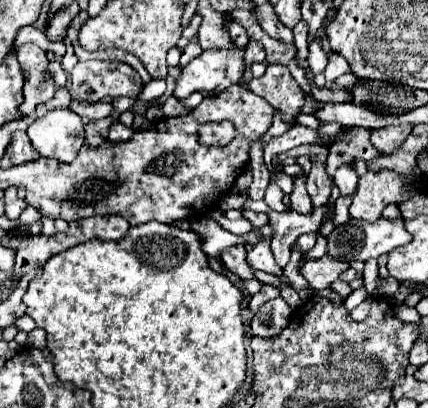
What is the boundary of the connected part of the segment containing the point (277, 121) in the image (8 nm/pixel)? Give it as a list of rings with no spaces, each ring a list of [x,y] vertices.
[[[274,111],[273,123],[266,134],[262,137],[264,147],[273,137],[277,137],[290,130],[294,124],[284,122],[282,114],[279,111]]]

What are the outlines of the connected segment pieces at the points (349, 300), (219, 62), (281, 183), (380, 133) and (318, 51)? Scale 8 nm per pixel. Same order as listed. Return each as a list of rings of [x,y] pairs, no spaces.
[[[362,286],[359,289],[354,290],[345,300],[344,305],[349,312],[360,305],[366,298],[367,292],[365,287]]]
[[[240,49],[234,51],[204,51],[200,57],[190,61],[180,69],[180,77],[176,79],[174,97],[186,99],[194,91],[202,95],[210,95],[216,91],[228,89],[232,83],[240,83],[244,75],[244,59]]]
[[[276,171],[270,175],[270,183],[278,185],[284,193],[292,193],[292,179],[284,171]]]
[[[400,125],[400,127],[382,127],[372,131],[372,145],[382,155],[392,155],[400,145],[406,141],[406,137],[412,133],[412,125]]]
[[[318,37],[310,43],[310,57],[308,57],[308,61],[310,61],[310,67],[312,67],[314,75],[320,73],[320,71],[324,71],[324,67],[326,67],[328,57],[326,57],[326,53],[322,51],[322,45],[320,45],[320,39],[318,39]]]

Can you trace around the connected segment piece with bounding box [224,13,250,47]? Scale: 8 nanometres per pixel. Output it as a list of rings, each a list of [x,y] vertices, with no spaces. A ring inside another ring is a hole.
[[[226,13],[226,21],[224,23],[226,23],[230,37],[236,43],[236,47],[244,47],[250,41],[248,35],[246,35],[246,29],[232,17],[232,13]]]

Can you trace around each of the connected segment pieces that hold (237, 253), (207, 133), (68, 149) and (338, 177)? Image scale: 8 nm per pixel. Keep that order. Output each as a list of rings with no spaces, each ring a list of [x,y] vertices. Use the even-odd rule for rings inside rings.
[[[230,247],[222,251],[222,261],[230,273],[234,273],[238,279],[254,279],[254,269],[246,261],[246,249],[244,247]]]
[[[206,123],[200,129],[200,141],[212,143],[212,145],[224,145],[228,139],[232,139],[232,123]]]
[[[64,109],[62,127],[64,127],[64,121],[70,131],[60,131],[60,113],[54,117],[54,111],[50,111],[28,127],[26,133],[32,141],[34,151],[40,157],[52,157],[52,159],[58,159],[64,163],[72,163],[76,159],[76,153],[84,143],[84,131],[78,131],[80,117],[74,111]],[[54,123],[56,123],[58,131],[54,131]]]
[[[344,165],[344,167],[340,167],[340,169],[336,171],[336,175],[334,175],[334,183],[338,185],[342,197],[346,197],[346,195],[354,195],[354,191],[356,191],[356,183],[358,183],[358,175],[354,173],[352,165]]]

